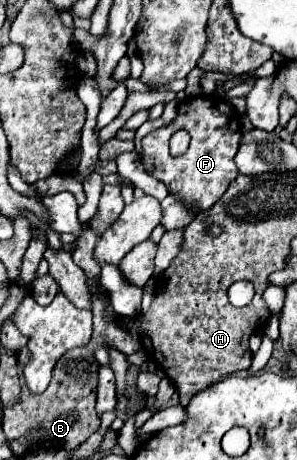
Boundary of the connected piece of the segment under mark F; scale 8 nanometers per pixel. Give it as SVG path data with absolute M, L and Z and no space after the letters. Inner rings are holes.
M217 95L185 99L179 105L177 117L169 127L157 129L141 139L141 163L145 171L165 183L169 193L183 201L193 213L211 209L227 191L229 183L239 175L233 157L239 151L241 125L237 123L237 115L231 113L231 107ZM179 129L185 129L191 135L191 143L185 155L173 157L169 153L169 139Z

